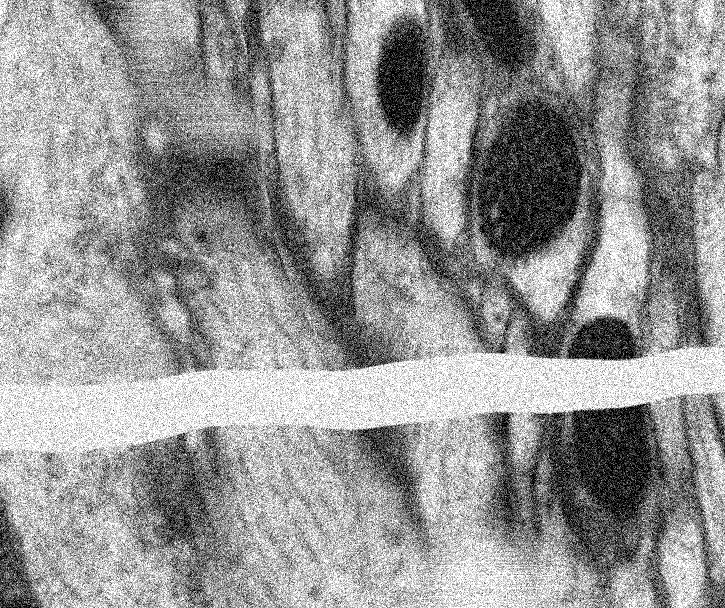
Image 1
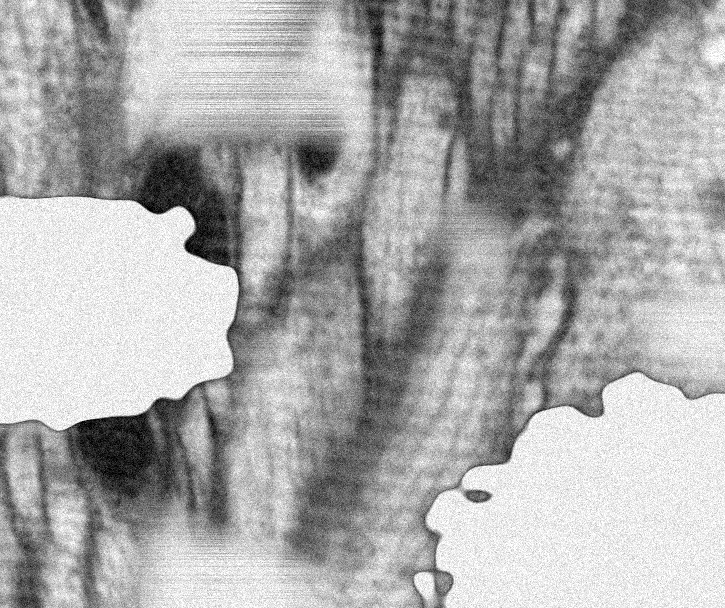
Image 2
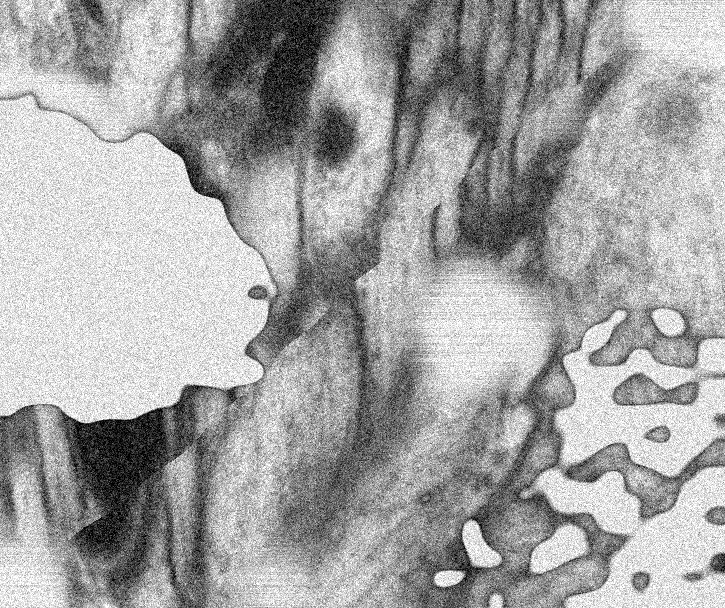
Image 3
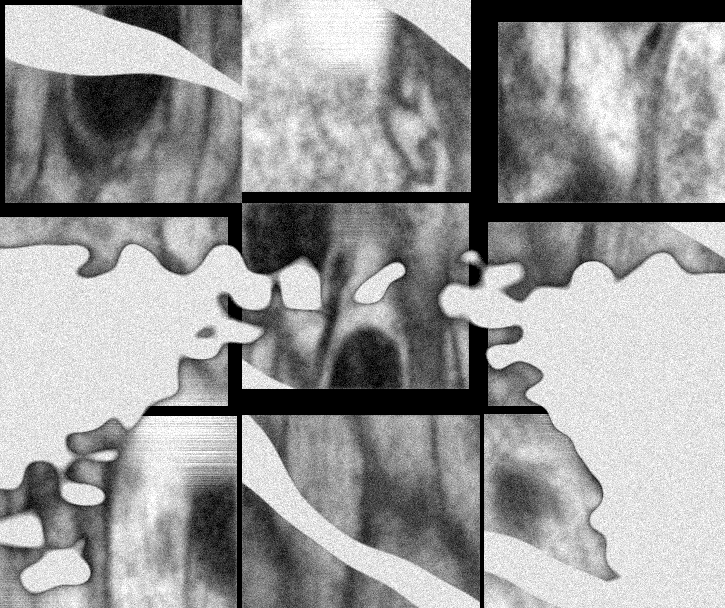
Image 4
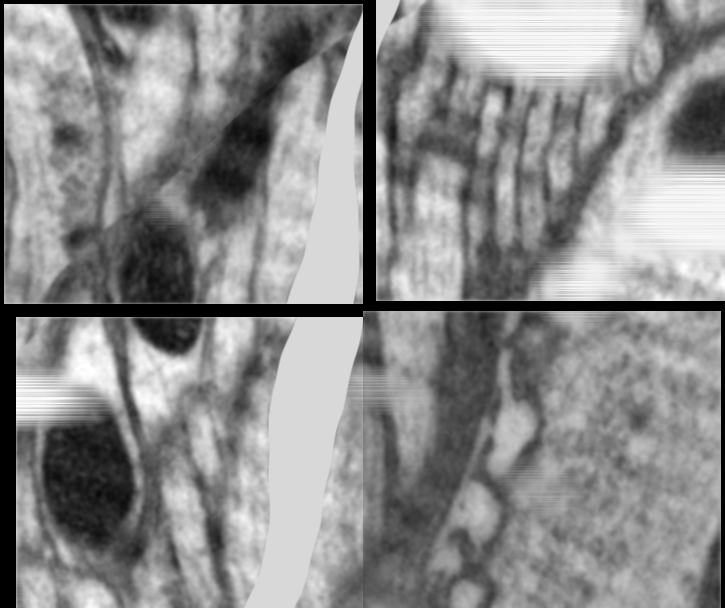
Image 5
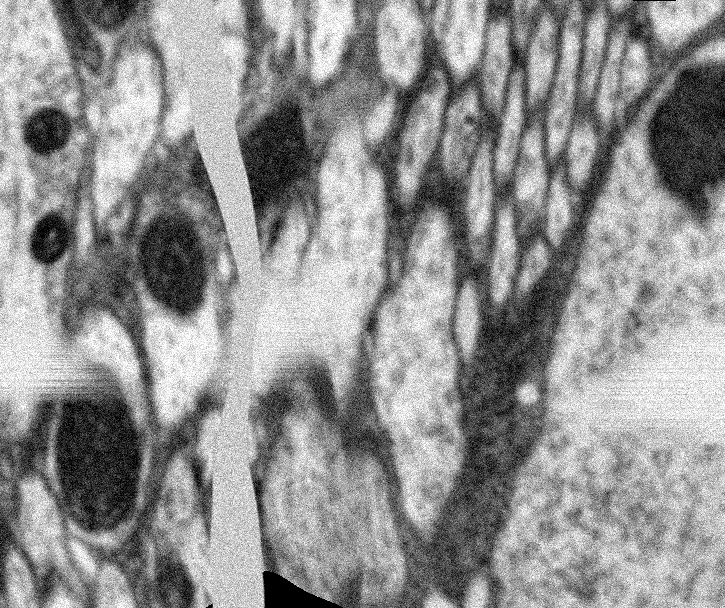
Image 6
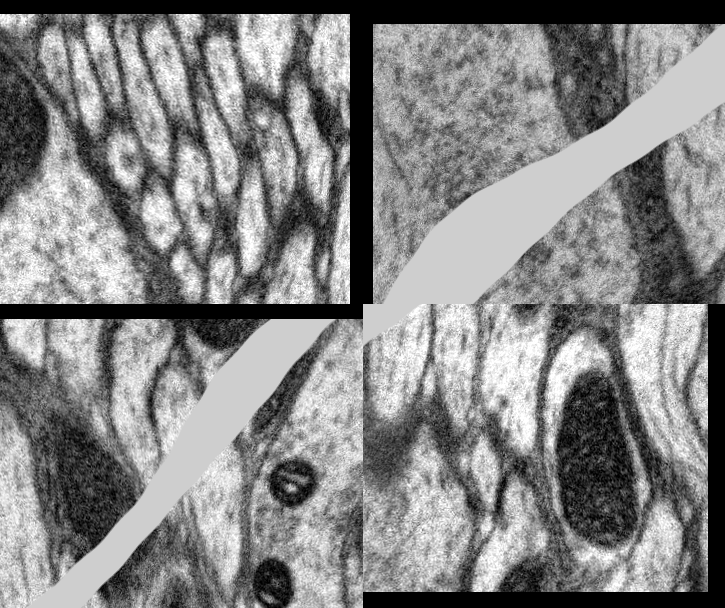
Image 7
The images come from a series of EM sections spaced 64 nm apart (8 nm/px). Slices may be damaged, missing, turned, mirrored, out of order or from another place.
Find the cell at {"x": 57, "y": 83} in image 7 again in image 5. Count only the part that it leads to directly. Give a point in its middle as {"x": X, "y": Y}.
{"x": 648, "y": 56}

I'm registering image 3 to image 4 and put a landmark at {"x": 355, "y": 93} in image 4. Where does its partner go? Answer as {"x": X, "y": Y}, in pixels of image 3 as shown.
{"x": 581, "y": 317}

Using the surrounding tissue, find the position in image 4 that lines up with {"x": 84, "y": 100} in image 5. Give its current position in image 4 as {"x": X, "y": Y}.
{"x": 670, "y": 107}

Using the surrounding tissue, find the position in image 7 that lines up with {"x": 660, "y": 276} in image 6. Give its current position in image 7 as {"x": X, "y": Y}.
{"x": 43, "y": 254}

